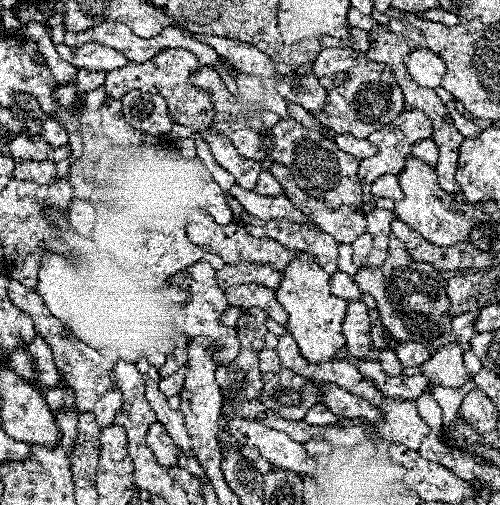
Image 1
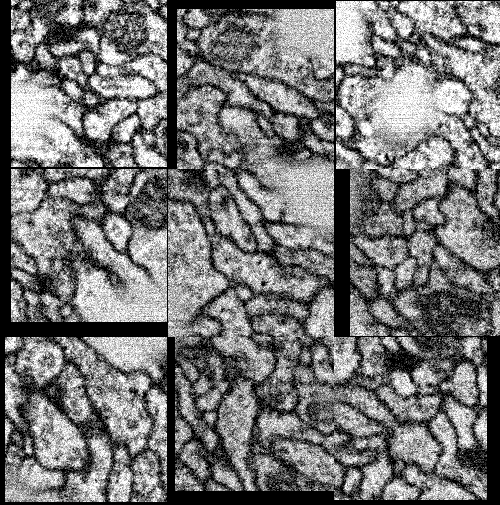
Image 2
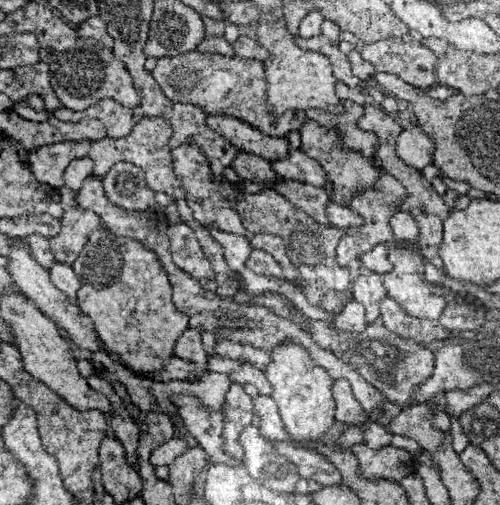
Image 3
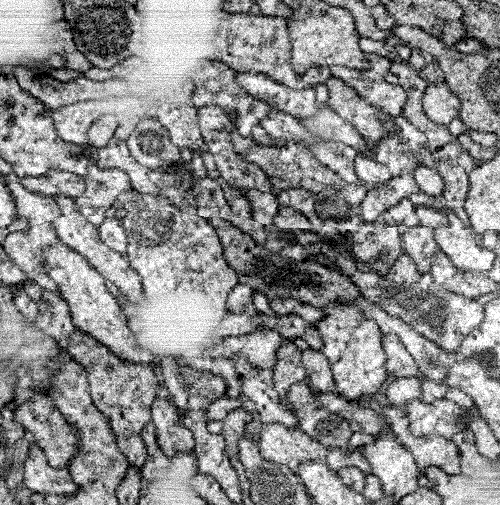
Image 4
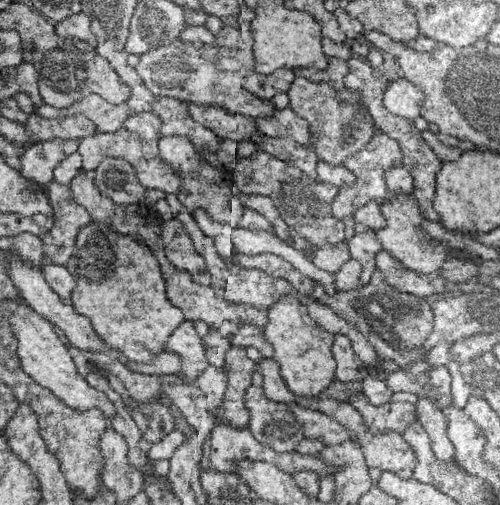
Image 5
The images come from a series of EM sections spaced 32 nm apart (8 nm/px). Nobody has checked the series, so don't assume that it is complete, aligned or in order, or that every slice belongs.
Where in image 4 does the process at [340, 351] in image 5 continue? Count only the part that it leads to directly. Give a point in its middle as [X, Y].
[400, 364]

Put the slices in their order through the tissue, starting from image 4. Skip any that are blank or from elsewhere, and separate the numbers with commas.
4, 3, 5, 2, 1

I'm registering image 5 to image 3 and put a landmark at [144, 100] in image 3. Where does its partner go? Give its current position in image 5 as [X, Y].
[130, 94]

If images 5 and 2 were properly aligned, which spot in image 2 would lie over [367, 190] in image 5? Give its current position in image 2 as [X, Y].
[427, 186]

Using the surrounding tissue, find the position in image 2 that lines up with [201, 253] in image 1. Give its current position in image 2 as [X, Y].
[227, 283]

